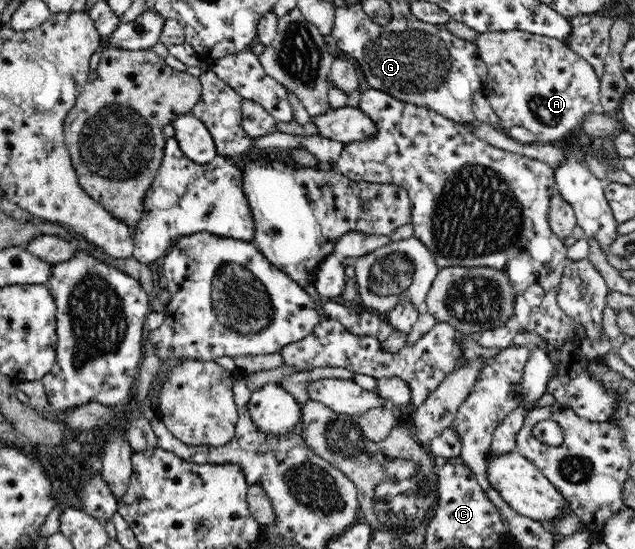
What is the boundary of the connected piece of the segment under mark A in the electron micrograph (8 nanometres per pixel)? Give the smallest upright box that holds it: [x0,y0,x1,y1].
[474,30,600,143]

